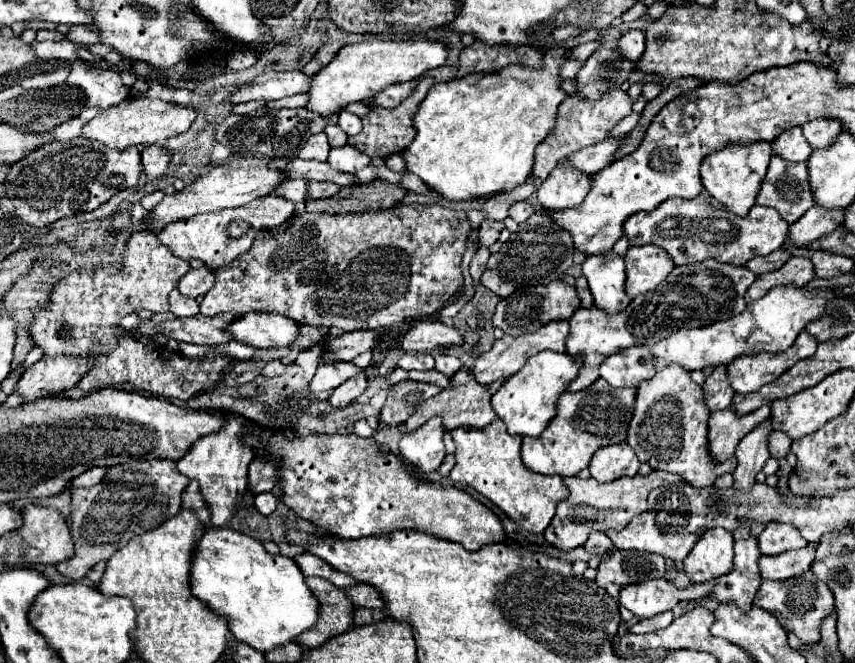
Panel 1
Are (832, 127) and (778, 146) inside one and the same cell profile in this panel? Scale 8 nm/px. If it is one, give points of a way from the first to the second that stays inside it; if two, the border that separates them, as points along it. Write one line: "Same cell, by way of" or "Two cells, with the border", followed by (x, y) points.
Two cells, with the border (802, 126), (802, 132), (804, 133), (805, 139), (809, 142), (809, 145), (811, 145), (811, 147), (814, 150)

